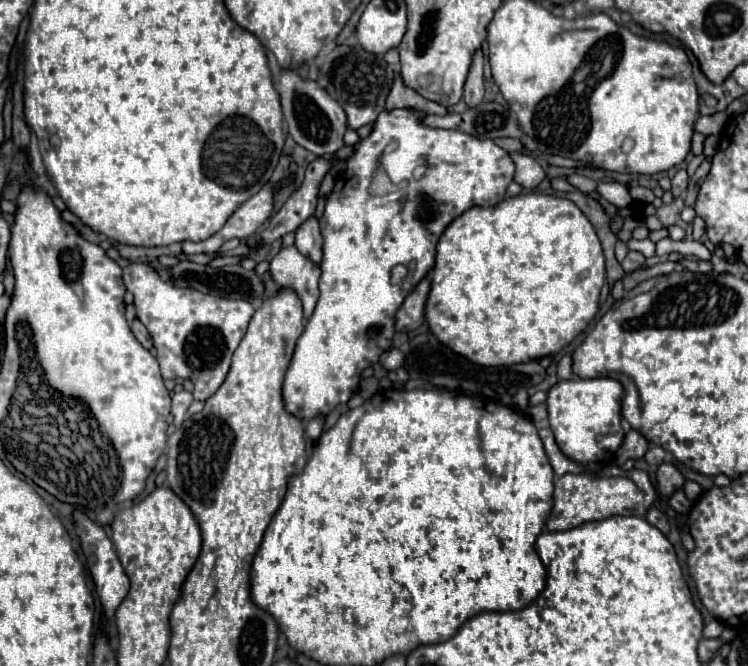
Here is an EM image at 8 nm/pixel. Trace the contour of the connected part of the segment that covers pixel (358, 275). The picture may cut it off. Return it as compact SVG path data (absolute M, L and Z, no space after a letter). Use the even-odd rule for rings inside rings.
M411 108L383 110L373 124L373 132L367 138L361 138L353 146L353 154L347 158L347 168L337 178L335 188L327 198L325 212L321 218L321 234L323 234L323 262L321 262L321 282L319 282L321 296L317 300L313 316L305 326L305 332L297 340L295 354L283 384L285 408L291 414L299 416L303 422L319 414L329 414L337 404L347 402L357 392L361 372L367 366L375 364L379 356L387 348L391 348L391 338L395 332L393 328L395 312L405 300L405 296L413 292L417 282L421 282L421 278L425 278L425 274L433 268L437 242L445 232L445 228L475 204L495 206L497 202L501 202L505 198L509 182L513 180L515 164L509 152L499 148L493 140L479 140L459 130L429 128L423 124L425 116L417 116L417 114L419 112ZM393 138L397 140L393 150L383 152ZM421 142L427 144L425 148L427 154L429 150L441 150L441 156L435 158L431 154L431 158L427 158L427 154L421 150ZM419 166L425 168L425 174L421 178L415 178L413 172ZM377 168L385 170L389 180L395 184L407 182L407 188L385 196L371 196L369 184ZM397 264L405 264L409 268L409 274L401 286L391 288L389 270Z

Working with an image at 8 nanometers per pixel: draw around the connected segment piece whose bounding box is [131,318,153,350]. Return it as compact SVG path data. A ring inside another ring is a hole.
M135 318L133 322L131 322L131 330L133 330L133 334L135 334L135 338L149 350L151 346L153 346L153 342L151 342L151 336L149 336L149 332L147 332L147 328Z

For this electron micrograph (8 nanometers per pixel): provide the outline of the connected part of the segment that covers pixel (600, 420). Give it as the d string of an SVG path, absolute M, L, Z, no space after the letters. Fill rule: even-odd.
M593 378L593 380L561 380L547 392L549 424L555 434L557 446L565 456L575 462L605 462L623 442L621 426L621 400L623 386L613 378Z

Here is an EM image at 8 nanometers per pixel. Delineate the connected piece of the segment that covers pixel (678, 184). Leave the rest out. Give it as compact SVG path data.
M679 170L673 178L671 178L671 192L673 196L681 196L685 190L687 190L687 182L689 182L689 176L687 176L687 170Z

